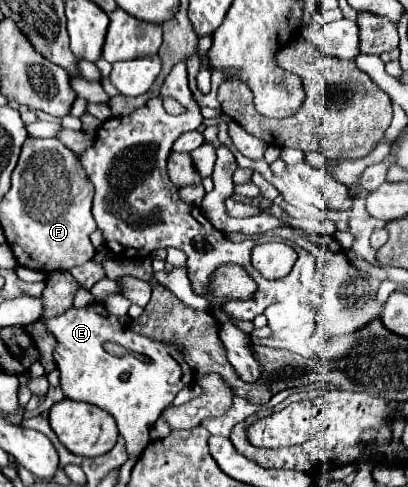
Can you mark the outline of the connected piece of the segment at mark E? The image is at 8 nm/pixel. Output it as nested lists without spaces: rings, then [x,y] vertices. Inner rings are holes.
[[[90,303],[86,307],[72,307],[68,309],[64,315],[58,315],[54,319],[50,319],[46,323],[46,327],[56,335],[58,339],[58,347],[54,349],[54,361],[56,367],[60,371],[60,387],[64,391],[64,395],[68,399],[76,399],[76,401],[86,401],[92,403],[100,409],[104,409],[106,413],[110,413],[118,425],[120,435],[126,441],[126,453],[130,459],[136,459],[136,455],[142,453],[142,449],[146,449],[146,445],[150,443],[150,429],[154,427],[160,411],[174,401],[174,397],[178,395],[178,391],[186,385],[194,383],[194,373],[190,371],[190,367],[186,367],[184,363],[184,355],[182,351],[178,351],[174,347],[174,343],[166,343],[166,341],[154,341],[146,335],[138,335],[134,331],[130,331],[130,327],[122,325],[118,317],[110,315],[106,311],[106,307],[102,303]],[[106,341],[114,341],[124,345],[126,349],[134,351],[136,355],[144,355],[148,361],[142,361],[140,357],[114,357],[108,355],[104,351],[104,343]]]

